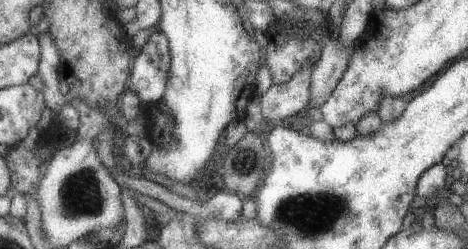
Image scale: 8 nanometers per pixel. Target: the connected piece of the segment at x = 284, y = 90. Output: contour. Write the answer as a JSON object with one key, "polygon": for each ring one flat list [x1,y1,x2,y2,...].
{"polygon":[[306,61,301,69,284,84,272,83,272,85,261,96,261,111,264,118,270,125,287,122,290,117,296,116,307,104,310,98,311,72,314,64]]}

